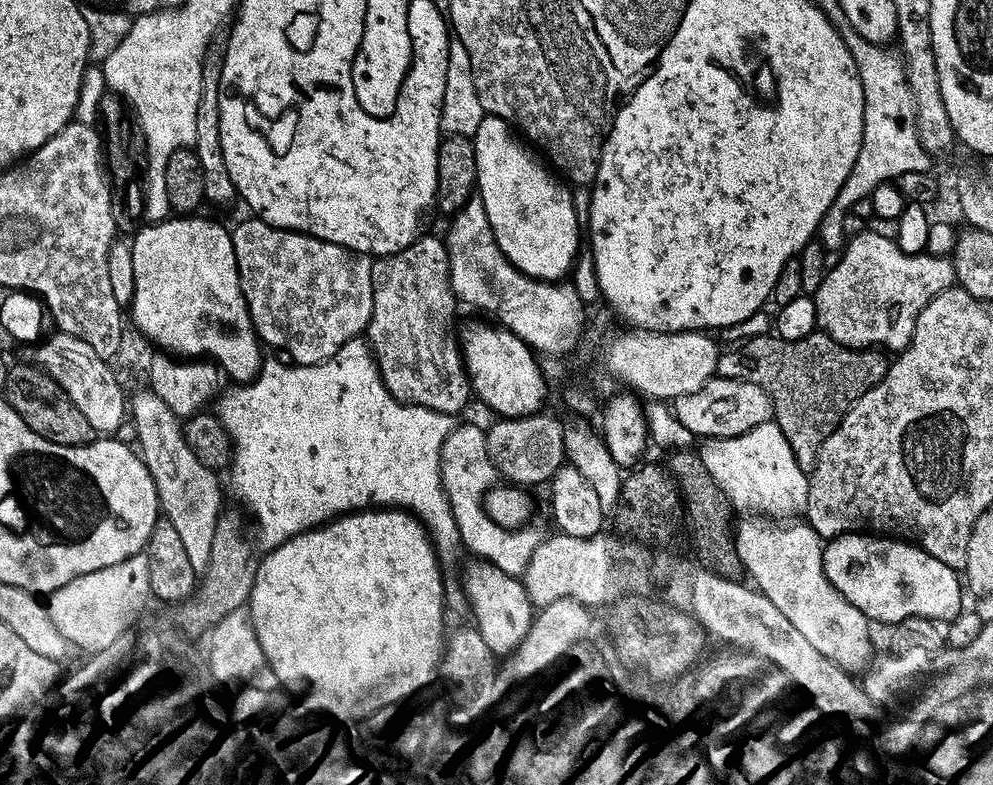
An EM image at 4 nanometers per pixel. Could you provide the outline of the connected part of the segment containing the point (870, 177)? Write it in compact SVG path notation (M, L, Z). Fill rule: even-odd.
M845 27L842 35L858 66L862 82L864 133L858 158L854 162L854 170L850 170L850 178L846 178L842 190L838 190L838 198L834 198L830 210L826 210L824 221L820 223L818 229L818 240L828 250L830 248L840 250L845 247L844 219L859 200L867 201L880 184L895 181L902 174L929 171L933 167L931 164L934 164L933 157L925 152L918 138L914 98L906 82L903 59L893 49L892 53L884 44L871 44L869 40L859 36L853 28Z

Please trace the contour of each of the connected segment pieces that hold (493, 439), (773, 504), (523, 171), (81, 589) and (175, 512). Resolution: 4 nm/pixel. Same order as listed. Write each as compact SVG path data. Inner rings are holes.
M535 414L522 417L510 417L508 419L497 419L497 424L487 429L486 432L486 450L490 454L490 462L496 467L497 473L505 481L515 486L529 486L528 484L547 485L552 476L562 467L565 462L564 450L564 427L552 416L545 414Z
M768 421L762 426L756 426L754 430L747 431L746 434L734 435L730 438L707 437L701 444L703 445L699 445L698 451L703 465L735 507L754 510L756 514L778 520L783 520L782 518L792 514L801 515L807 509L809 475L798 466L797 459L790 450L790 444L786 442L785 435L778 429L775 421Z
M485 114L472 140L472 145L476 155L476 192L478 199L484 204L492 233L504 257L519 272L530 278L563 281L567 277L564 275L571 270L572 263L576 260L576 251L580 248L580 236L582 240L582 224L581 221L580 224L576 221L576 208L572 205L571 194L563 188L565 185L555 175L552 177L532 157L533 149L517 135L512 125L507 124L502 118Z
M147 555L131 556L120 564L94 570L62 586L56 600L47 597L48 613L69 645L85 648L85 653L101 652L117 643L116 639L136 620L152 596L150 562Z
M152 393L148 400L130 400L130 416L136 419L136 432L140 435L140 448L144 465L154 478L156 493L163 515L174 522L174 528L182 537L190 566L200 574L208 567L210 550L214 546L214 532L220 521L220 479L198 458L184 440L181 421L166 406L162 398Z

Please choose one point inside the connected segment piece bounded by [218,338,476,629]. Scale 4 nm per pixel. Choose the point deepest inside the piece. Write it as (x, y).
(310, 442)

